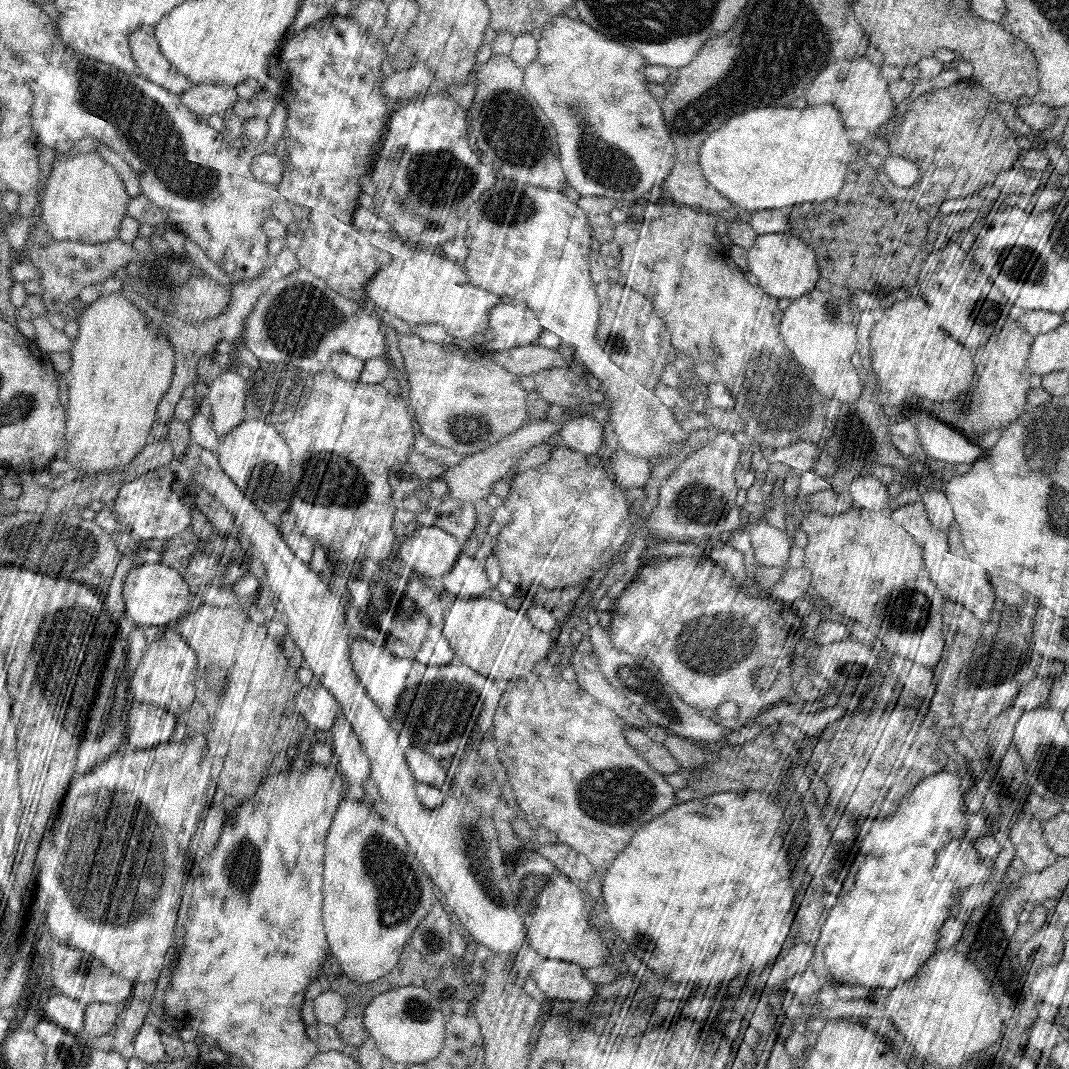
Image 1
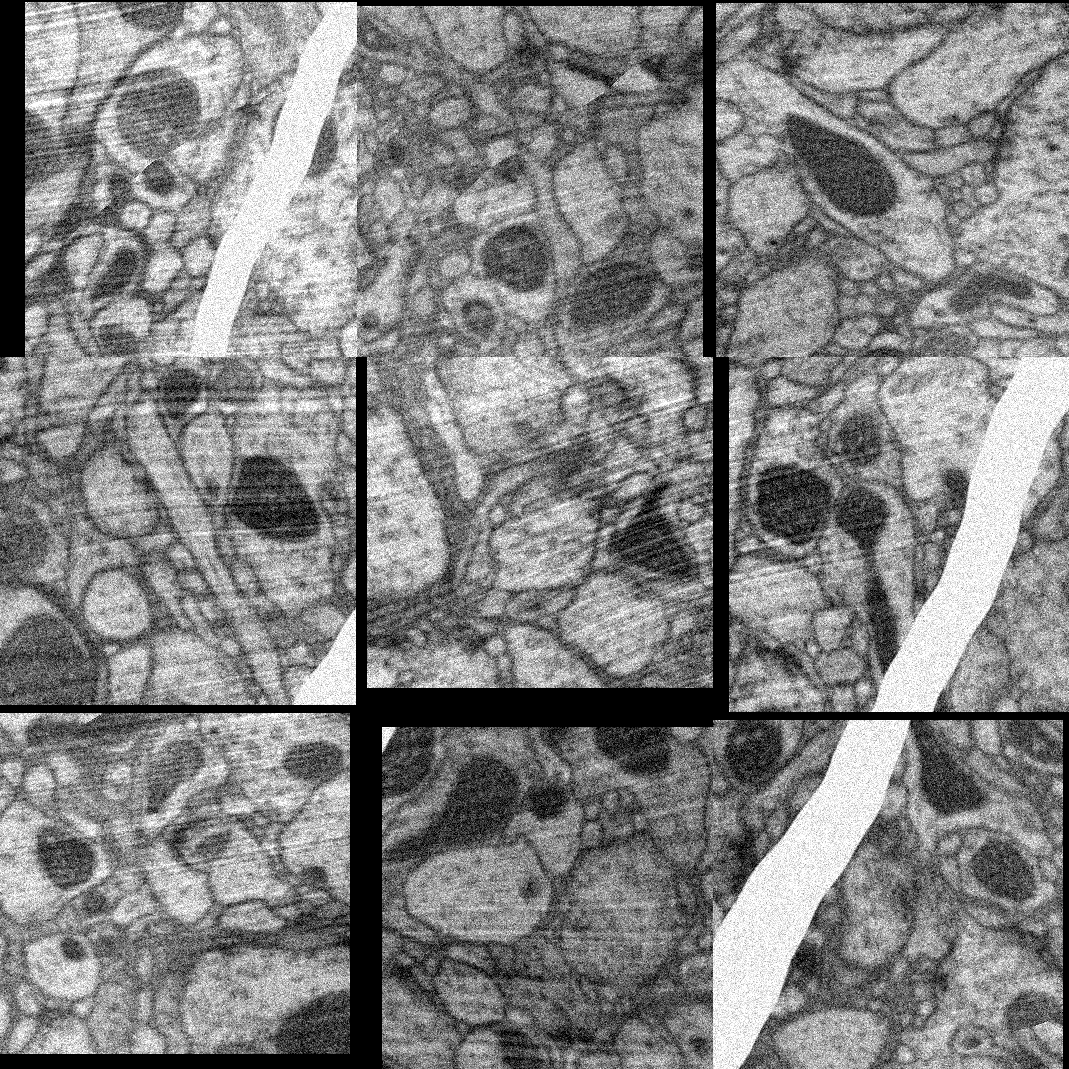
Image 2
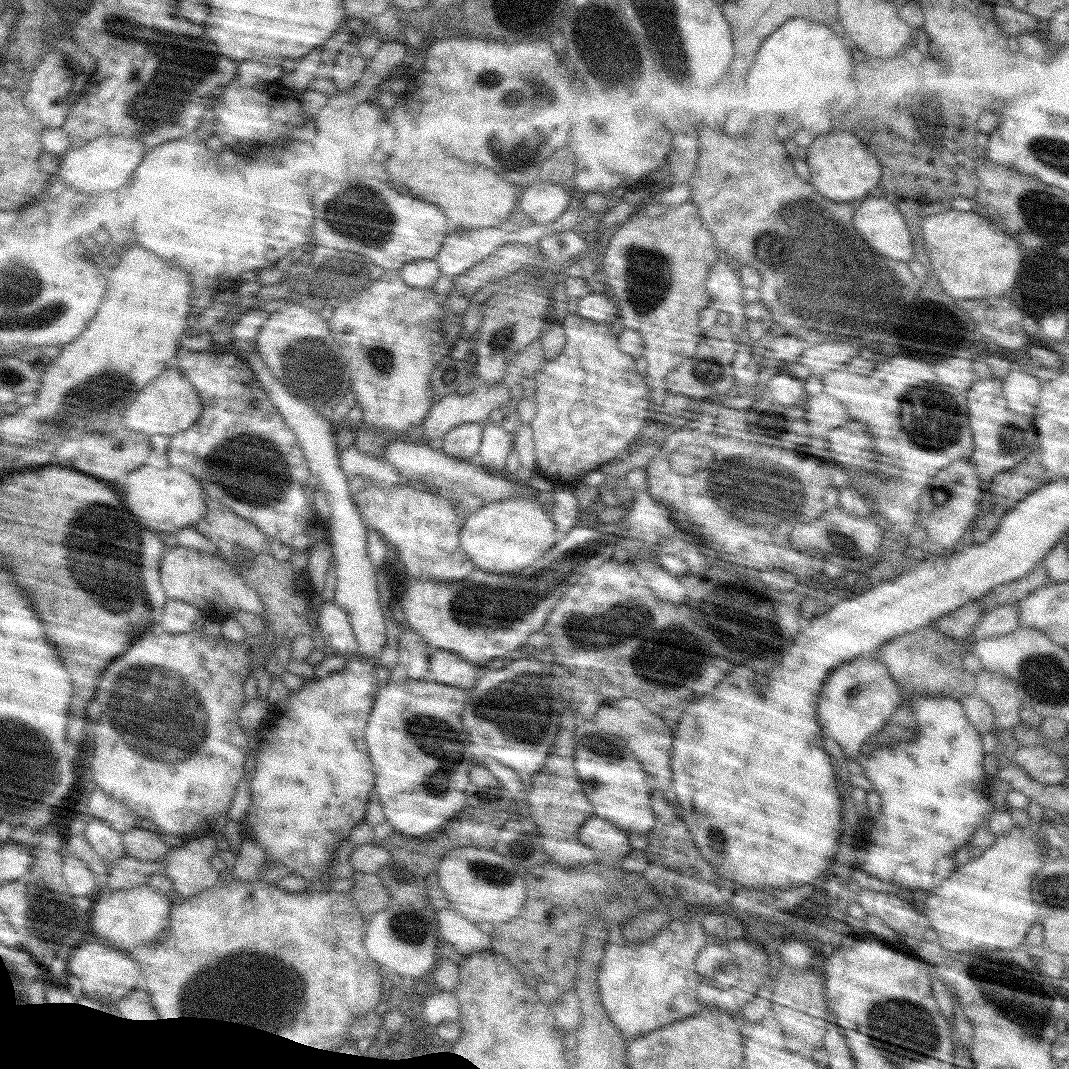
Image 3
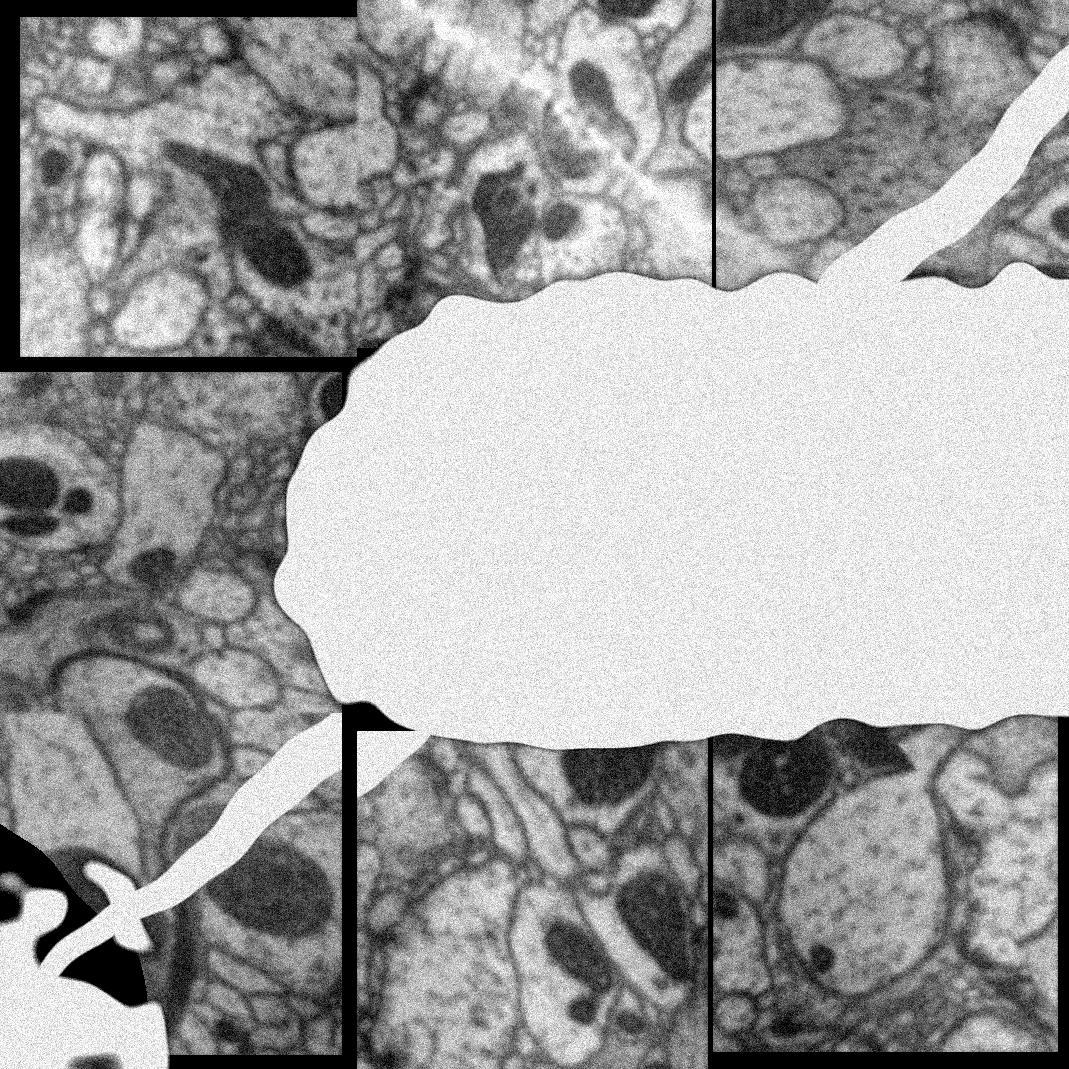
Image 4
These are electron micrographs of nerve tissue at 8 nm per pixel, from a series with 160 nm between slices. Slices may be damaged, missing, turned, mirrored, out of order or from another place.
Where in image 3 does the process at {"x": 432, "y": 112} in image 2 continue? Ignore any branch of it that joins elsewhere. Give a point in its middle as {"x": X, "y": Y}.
{"x": 821, "y": 359}

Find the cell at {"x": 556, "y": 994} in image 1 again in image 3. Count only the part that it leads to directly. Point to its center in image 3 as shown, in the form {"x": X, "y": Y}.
{"x": 603, "y": 838}

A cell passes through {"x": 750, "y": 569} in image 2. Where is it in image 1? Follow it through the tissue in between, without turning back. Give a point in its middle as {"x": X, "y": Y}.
{"x": 416, "y": 288}

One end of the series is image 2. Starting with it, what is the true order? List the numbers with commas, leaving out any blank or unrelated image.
2, 1, 4, 3

